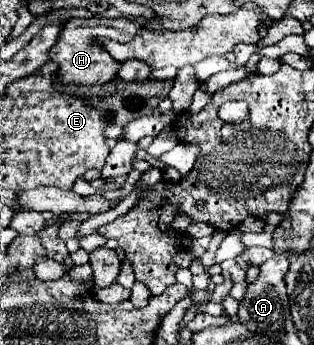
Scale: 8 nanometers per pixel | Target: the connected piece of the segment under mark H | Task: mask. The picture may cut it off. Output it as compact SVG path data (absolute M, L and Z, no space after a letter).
M91 17L91 19L71 19L67 25L63 25L63 33L59 35L59 41L55 49L51 49L49 57L59 63L59 79L63 85L103 85L115 79L119 71L119 61L115 61L99 43L99 37L107 37L113 41L131 41L141 29L137 21L117 17L117 19L105 19L105 17Z

